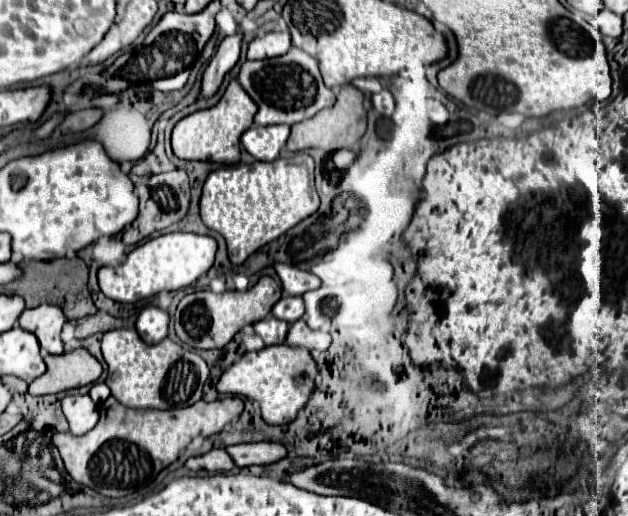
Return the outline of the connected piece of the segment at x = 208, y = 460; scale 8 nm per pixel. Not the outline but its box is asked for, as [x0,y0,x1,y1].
[187,449,235,473]

